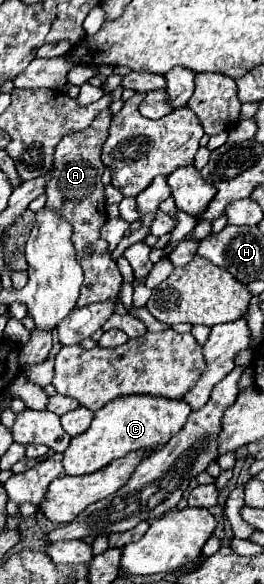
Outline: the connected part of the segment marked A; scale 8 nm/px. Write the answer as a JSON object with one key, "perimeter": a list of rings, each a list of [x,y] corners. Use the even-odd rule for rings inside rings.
{"perimeter":[[[102,110],[94,122],[80,132],[66,134],[54,152],[54,174],[50,182],[46,182],[46,208],[54,208],[62,214],[64,220],[68,220],[74,226],[72,242],[76,248],[76,256],[80,266],[84,268],[84,284],[80,288],[78,306],[104,302],[108,298],[118,296],[122,274],[116,266],[116,262],[110,258],[108,242],[100,238],[100,230],[106,224],[106,198],[104,198],[104,184],[102,184],[102,172],[104,164],[100,160],[102,144],[108,138],[112,114],[110,110]]]}

